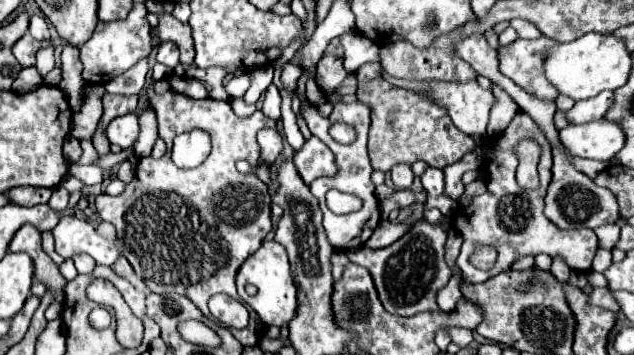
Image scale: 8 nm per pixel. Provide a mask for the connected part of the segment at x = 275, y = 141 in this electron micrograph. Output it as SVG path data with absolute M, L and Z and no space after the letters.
M262 129L258 133L258 145L260 145L260 161L258 165L272 165L280 151L282 151L282 137L278 133L278 129Z

